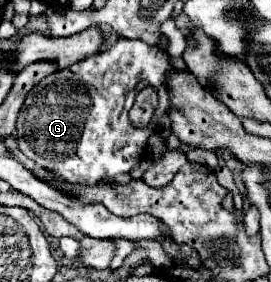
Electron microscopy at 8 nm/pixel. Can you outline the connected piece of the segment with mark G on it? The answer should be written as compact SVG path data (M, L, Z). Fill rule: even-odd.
M118 39L116 45L44 77L32 87L18 113L16 131L20 151L68 183L96 185L104 175L128 173L146 155L148 137L156 133L156 121L166 115L168 91L164 89L164 77L170 71L168 55L158 47L144 41ZM144 87L156 89L158 109L150 125L138 129L128 119L126 97Z

